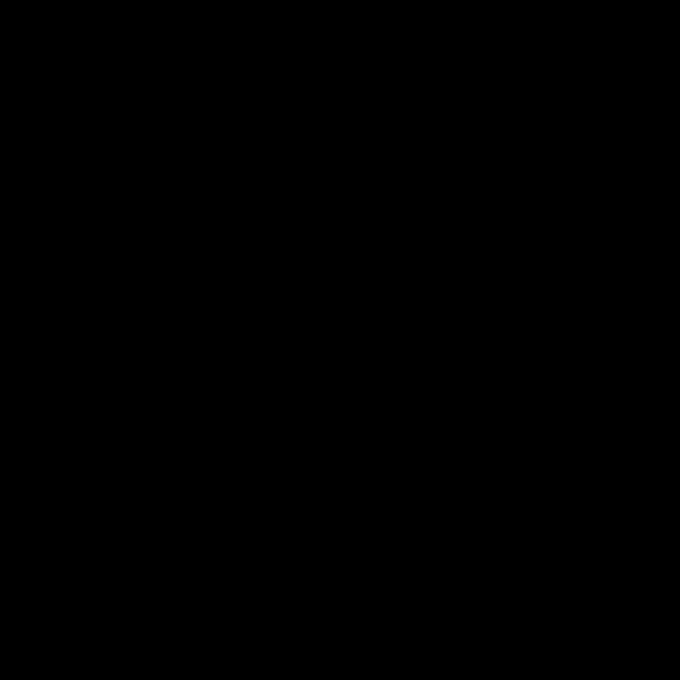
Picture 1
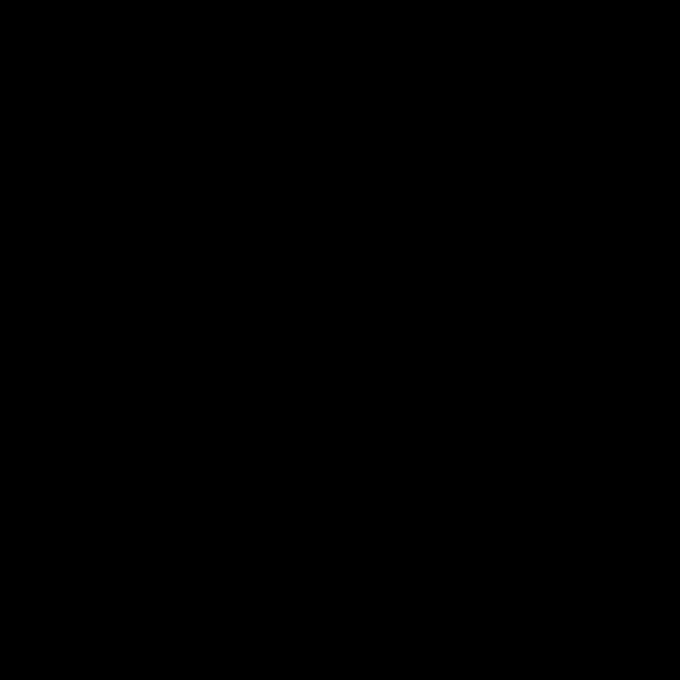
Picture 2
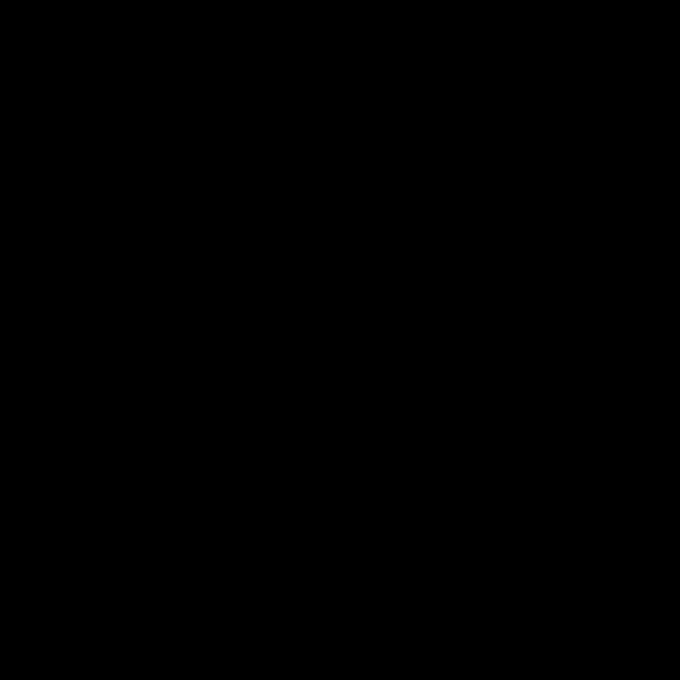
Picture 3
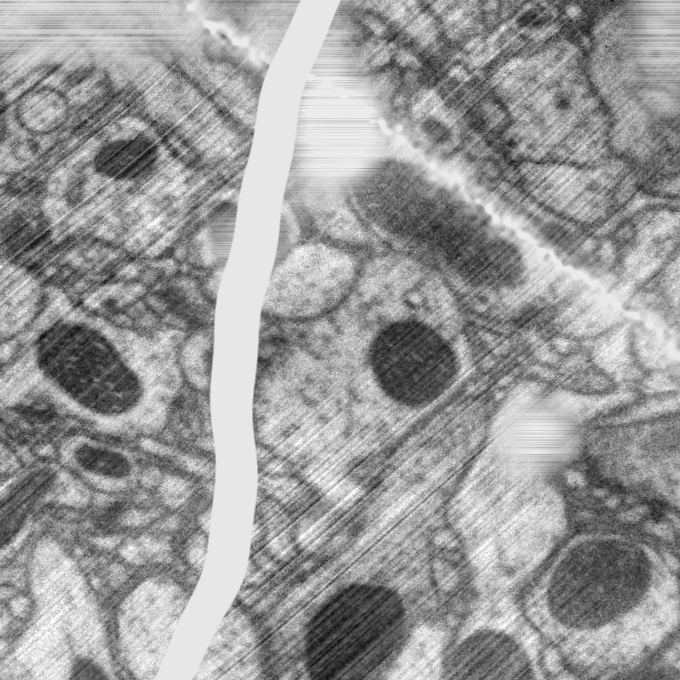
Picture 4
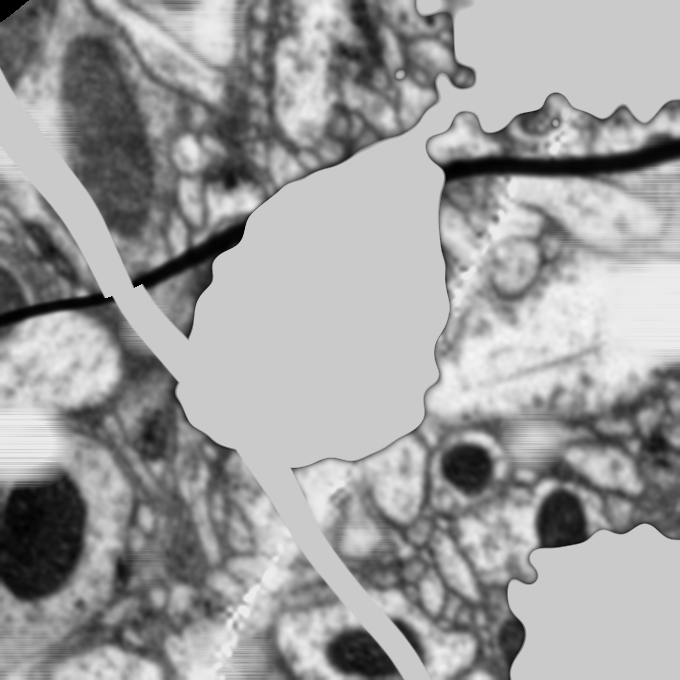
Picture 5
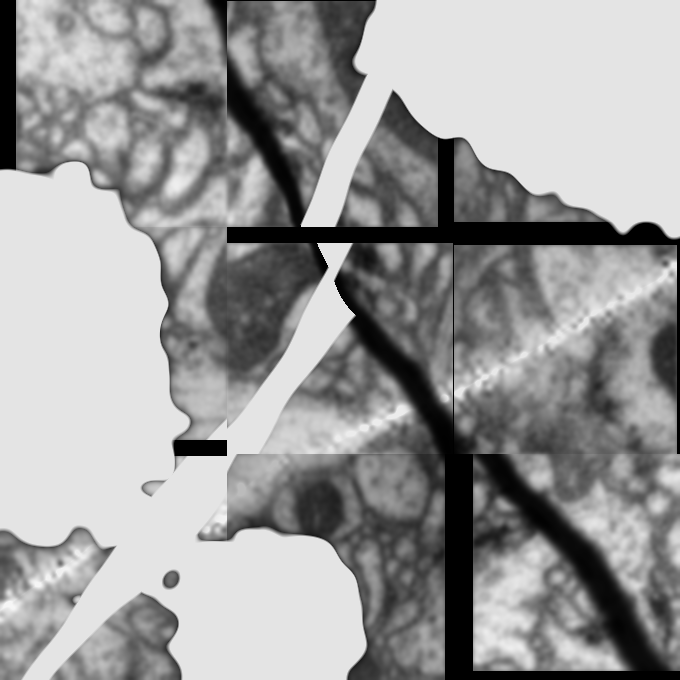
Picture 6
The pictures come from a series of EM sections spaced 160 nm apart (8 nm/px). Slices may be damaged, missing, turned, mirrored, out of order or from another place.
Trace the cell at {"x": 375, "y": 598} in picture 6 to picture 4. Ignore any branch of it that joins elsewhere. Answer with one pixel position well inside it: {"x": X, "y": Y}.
{"x": 150, "y": 269}

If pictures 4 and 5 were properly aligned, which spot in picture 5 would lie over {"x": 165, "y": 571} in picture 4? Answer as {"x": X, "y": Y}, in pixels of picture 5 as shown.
{"x": 161, "y": 654}

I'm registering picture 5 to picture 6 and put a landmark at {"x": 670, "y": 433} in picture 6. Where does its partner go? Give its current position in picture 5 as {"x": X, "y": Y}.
{"x": 85, "y": 578}

